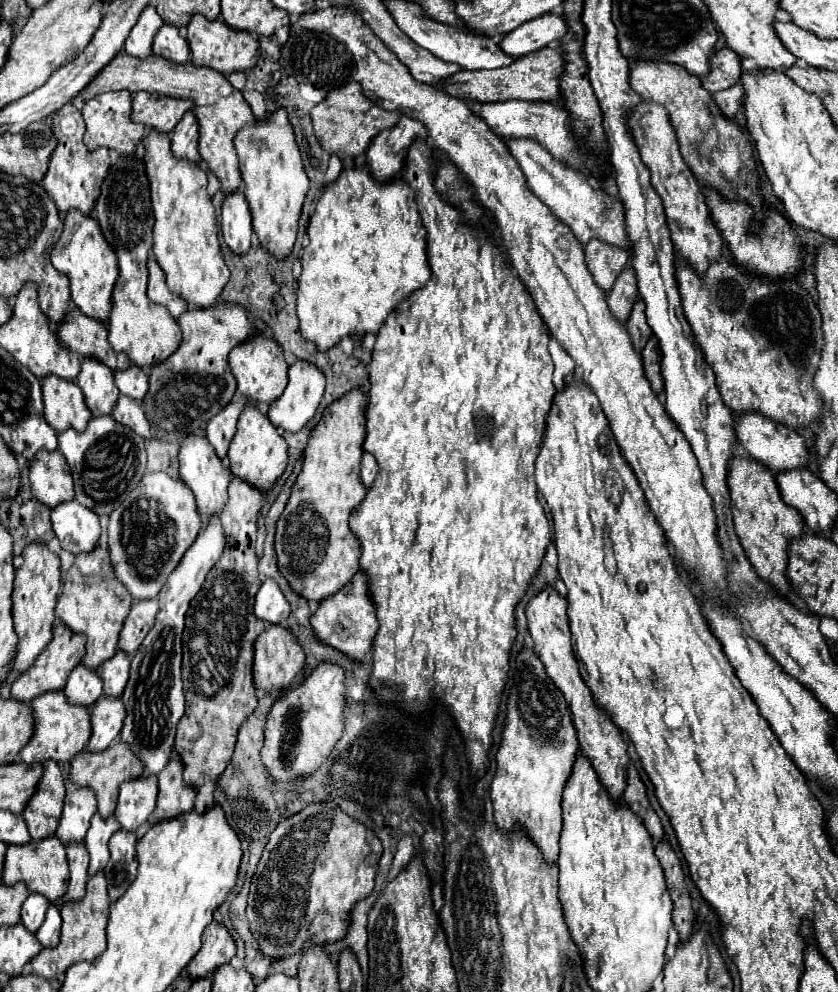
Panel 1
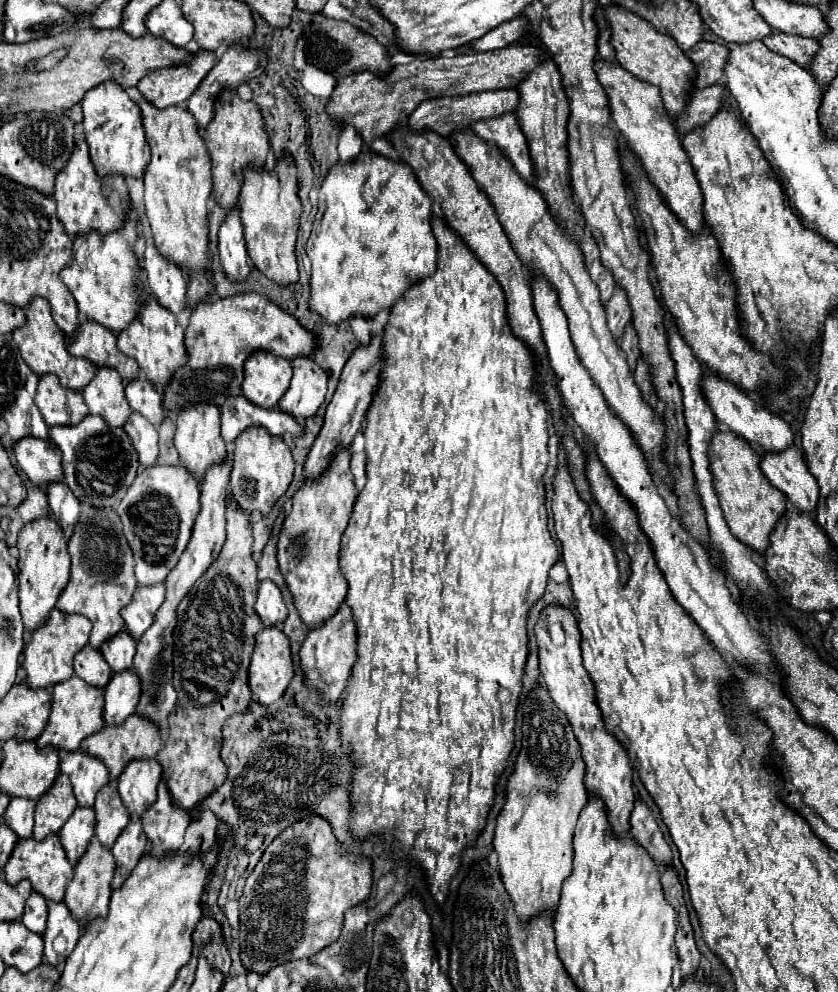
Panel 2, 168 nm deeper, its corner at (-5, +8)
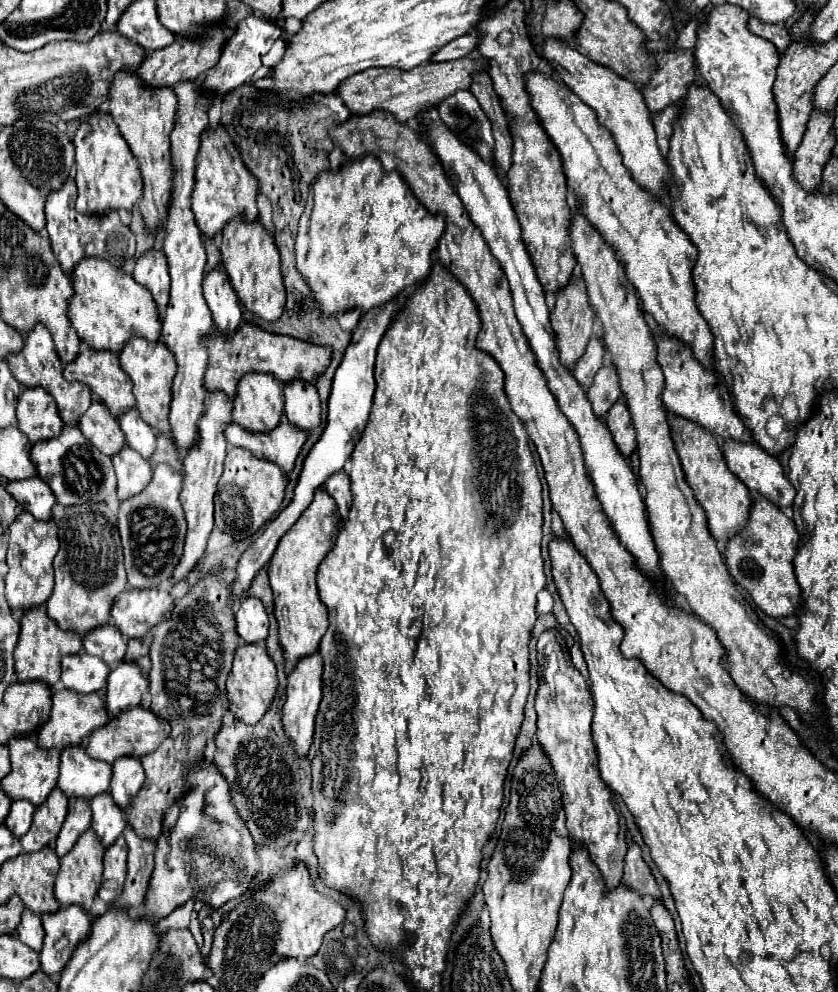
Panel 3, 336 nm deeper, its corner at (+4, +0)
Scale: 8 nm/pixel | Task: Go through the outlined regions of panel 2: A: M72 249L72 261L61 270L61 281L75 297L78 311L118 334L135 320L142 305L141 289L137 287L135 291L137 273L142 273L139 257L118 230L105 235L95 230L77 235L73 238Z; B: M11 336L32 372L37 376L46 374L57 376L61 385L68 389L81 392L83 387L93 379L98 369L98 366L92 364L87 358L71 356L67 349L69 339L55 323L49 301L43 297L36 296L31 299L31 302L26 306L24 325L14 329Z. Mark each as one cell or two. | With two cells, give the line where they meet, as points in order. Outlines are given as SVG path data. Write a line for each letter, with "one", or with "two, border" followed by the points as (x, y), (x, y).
A: one
B: one

